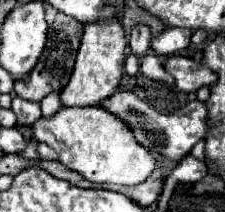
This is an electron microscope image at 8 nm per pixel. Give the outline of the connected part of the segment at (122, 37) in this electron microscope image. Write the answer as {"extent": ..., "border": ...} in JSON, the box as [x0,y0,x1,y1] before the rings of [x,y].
{"extent":[62,16,128,106],"border":[[[112,16],[96,22],[86,22],[82,28],[82,44],[78,48],[74,72],[70,76],[70,82],[62,90],[62,104],[64,106],[100,104],[108,94],[112,94],[122,78],[126,46],[128,46],[128,38],[120,18]]]}

